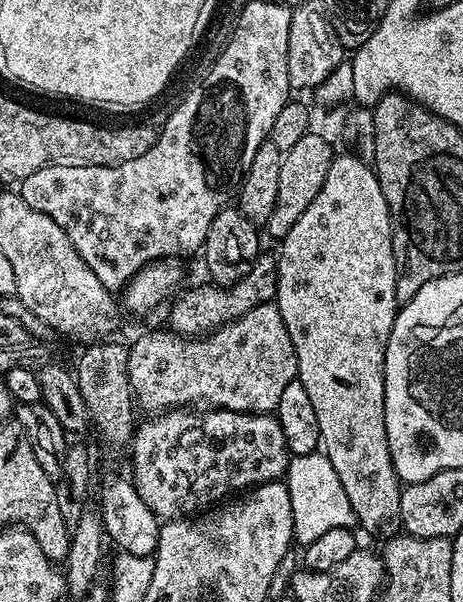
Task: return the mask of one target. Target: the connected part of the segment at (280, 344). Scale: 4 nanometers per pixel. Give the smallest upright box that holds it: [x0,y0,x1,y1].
[128,303,298,414]

